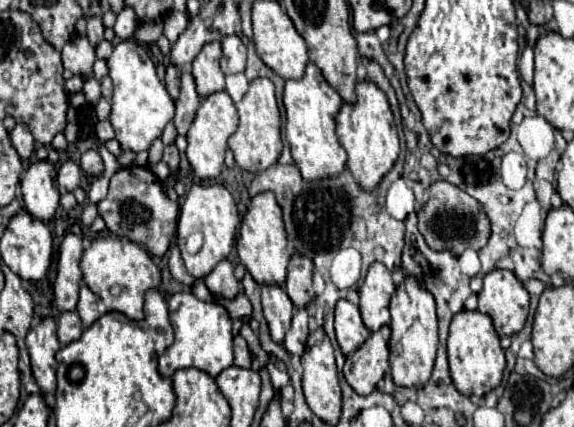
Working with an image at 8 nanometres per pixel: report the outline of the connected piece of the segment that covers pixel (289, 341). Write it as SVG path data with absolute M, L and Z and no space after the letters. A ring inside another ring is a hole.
M300 308L300 310L294 310L292 328L286 332L284 348L292 356L302 356L304 354L306 338L308 338L308 310Z

